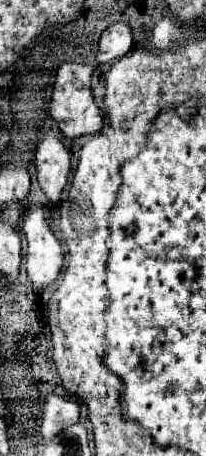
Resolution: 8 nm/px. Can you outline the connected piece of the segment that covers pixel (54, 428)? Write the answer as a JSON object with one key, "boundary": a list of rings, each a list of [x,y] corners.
{"boundary":[[[51,394],[45,400],[45,412],[43,412],[43,426],[41,434],[45,440],[53,440],[59,432],[79,422],[79,406],[77,402],[71,402],[67,398]]]}

